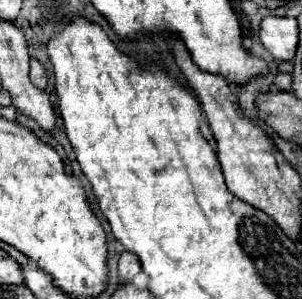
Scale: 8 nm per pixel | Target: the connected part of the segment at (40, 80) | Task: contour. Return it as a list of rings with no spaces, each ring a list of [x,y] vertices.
[[[31,59],[29,77],[31,77],[31,81],[33,81],[33,85],[37,89],[45,89],[47,87],[47,71],[45,71],[45,67],[37,59]]]

